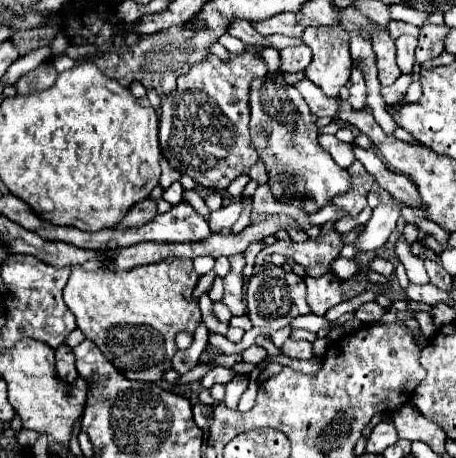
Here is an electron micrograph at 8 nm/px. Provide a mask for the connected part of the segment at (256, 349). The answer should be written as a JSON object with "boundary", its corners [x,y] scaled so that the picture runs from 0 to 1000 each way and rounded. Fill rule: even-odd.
{"boundary":[[[550,753],[546,762],[537,762],[537,766],[529,771],[529,784],[533,784],[537,793],[550,793],[550,797],[572,797],[581,779],[586,779],[586,766],[581,766],[577,758],[568,758],[568,753]]]}

